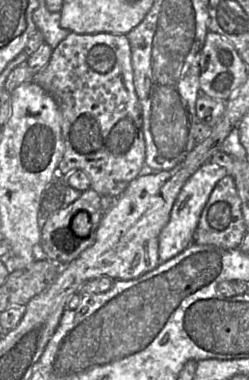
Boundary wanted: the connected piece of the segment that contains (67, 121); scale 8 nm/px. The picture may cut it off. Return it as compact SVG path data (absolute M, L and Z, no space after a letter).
M70 32L68 36L53 49L48 64L39 73L33 75L33 81L53 98L59 109L61 133L64 141L64 154L58 166L59 171L63 176L67 176L73 170L80 169L88 175L91 183L90 188L103 198L119 197L128 187L130 182L140 176L140 172L145 166L145 141L143 135L142 110L135 91L131 48L127 36L110 33L77 34Z

